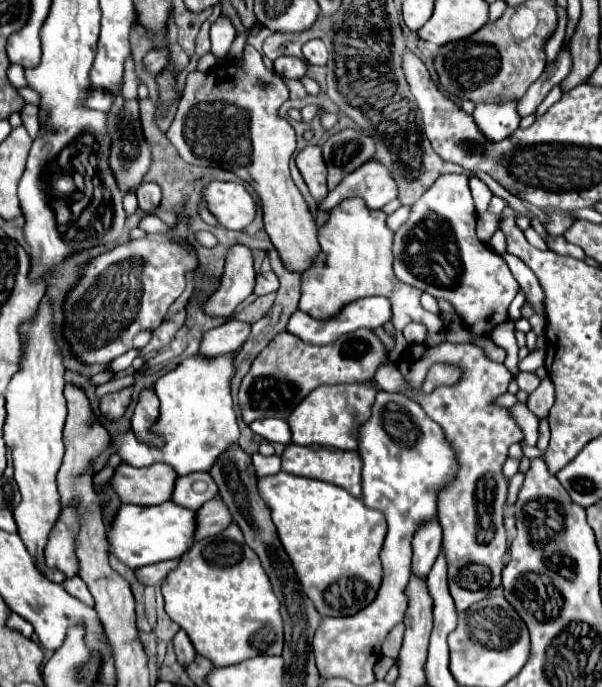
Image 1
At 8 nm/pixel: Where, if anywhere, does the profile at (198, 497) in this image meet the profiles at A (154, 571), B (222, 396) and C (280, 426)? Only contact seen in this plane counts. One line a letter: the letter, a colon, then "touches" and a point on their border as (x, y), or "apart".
A: apart
B: touches (192, 472)
C: apart

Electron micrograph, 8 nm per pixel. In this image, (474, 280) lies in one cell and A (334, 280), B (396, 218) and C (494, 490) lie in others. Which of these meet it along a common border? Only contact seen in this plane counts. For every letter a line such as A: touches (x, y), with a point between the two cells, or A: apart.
A: touches (395, 273)
B: touches (405, 221)
C: touches (485, 354)

